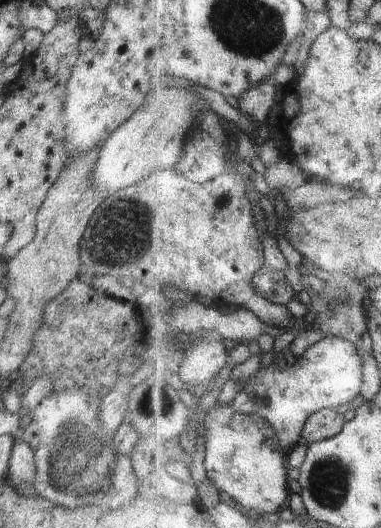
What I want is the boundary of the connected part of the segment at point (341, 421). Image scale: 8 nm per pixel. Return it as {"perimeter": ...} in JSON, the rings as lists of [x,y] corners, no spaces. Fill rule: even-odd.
{"perimeter":[[[334,408],[321,409],[305,425],[303,439],[311,445],[328,438],[336,437],[347,424],[346,417]]]}

